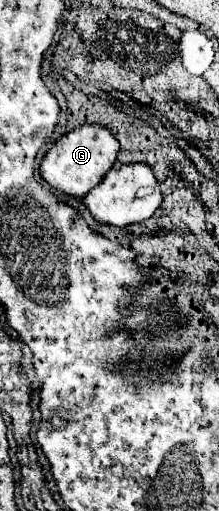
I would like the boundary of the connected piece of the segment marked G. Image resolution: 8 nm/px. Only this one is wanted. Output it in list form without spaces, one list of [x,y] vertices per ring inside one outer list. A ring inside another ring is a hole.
[[[82,125],[56,139],[54,147],[44,155],[40,163],[40,175],[50,187],[58,189],[60,193],[82,199],[112,169],[112,165],[116,163],[118,149],[120,145],[108,129],[100,125]]]

